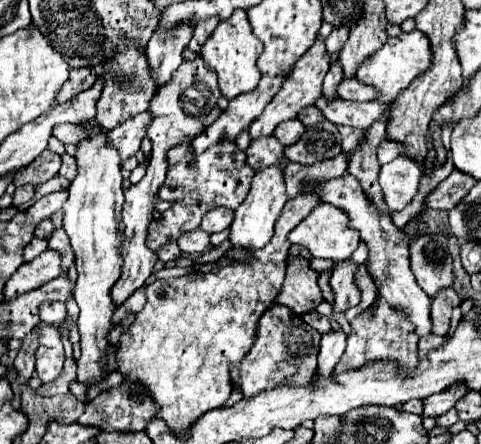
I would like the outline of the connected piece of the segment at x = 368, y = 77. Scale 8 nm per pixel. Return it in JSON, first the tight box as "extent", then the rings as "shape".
{"extent":[355,30,431,102],"shape":[[[413,30],[407,34],[403,32],[395,38],[387,38],[381,50],[377,50],[373,56],[359,64],[355,78],[377,90],[375,98],[377,102],[391,102],[395,94],[399,94],[399,90],[405,90],[419,74],[423,74],[423,70],[427,70],[429,64],[431,64],[429,42],[427,38],[423,38],[423,34],[419,34],[419,30]]]}

